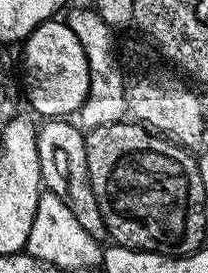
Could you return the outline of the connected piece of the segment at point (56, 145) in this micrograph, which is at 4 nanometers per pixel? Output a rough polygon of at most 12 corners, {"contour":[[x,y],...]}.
{"contour":[[68,118],[37,128],[44,190],[98,241],[106,238],[85,156]]}

